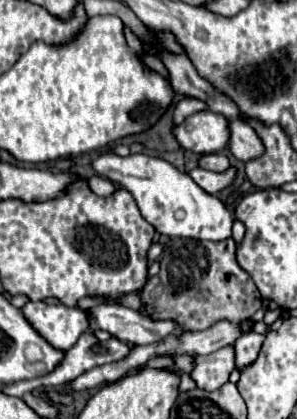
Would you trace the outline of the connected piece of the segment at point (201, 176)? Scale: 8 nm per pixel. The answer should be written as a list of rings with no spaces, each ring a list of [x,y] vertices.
[[[197,167],[197,169],[193,169],[189,175],[191,175],[191,179],[193,179],[203,191],[215,195],[215,193],[223,191],[227,185],[231,185],[231,181],[233,181],[233,177],[235,177],[235,169],[231,167],[231,169],[223,171],[223,173],[213,173],[213,171],[207,171],[207,169]]]

